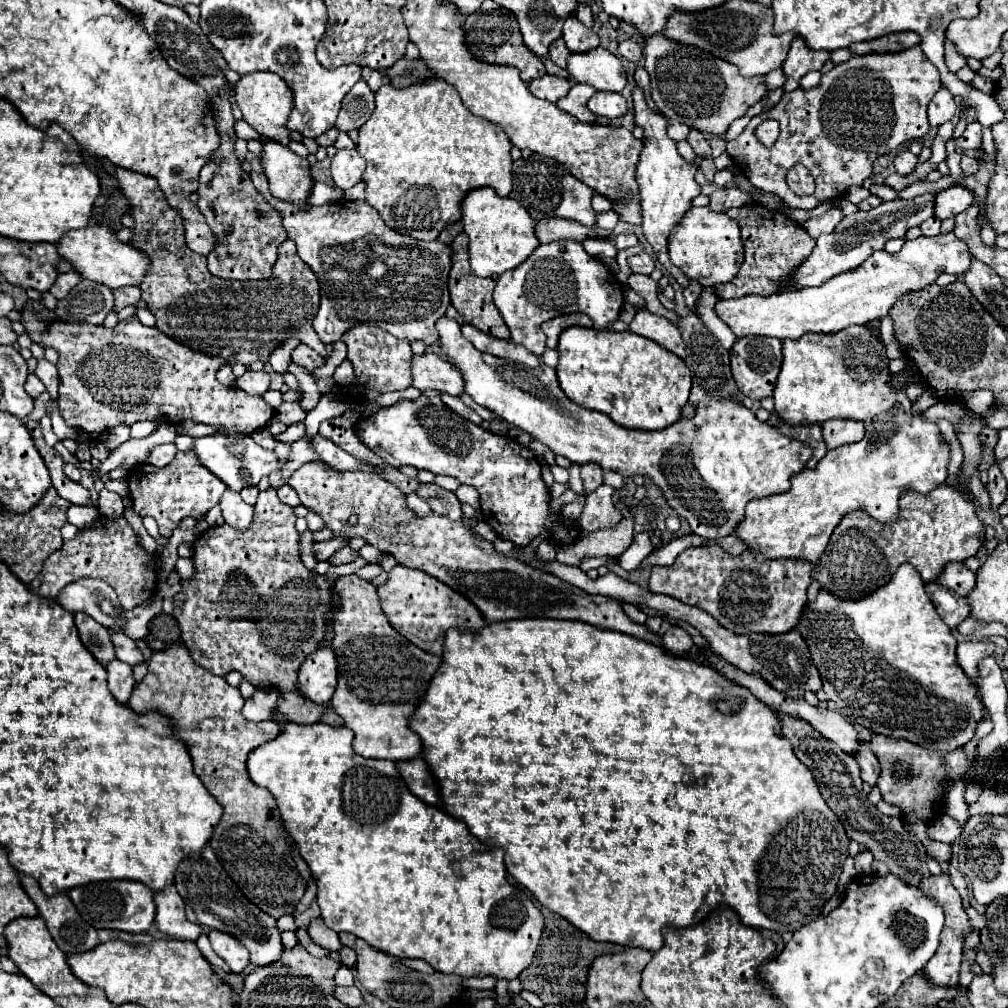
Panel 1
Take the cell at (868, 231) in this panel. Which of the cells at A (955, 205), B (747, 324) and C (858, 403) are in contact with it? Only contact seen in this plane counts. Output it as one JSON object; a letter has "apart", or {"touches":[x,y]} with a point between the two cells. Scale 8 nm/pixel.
{"A":{"touches":[933,204]},"B":{"touches":[837,274]},"C":"apart"}

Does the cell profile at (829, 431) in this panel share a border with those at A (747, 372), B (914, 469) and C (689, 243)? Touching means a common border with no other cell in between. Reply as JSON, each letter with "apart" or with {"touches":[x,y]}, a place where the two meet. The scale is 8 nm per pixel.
{"A":"apart","B":{"touches":[851,443]},"C":"apart"}

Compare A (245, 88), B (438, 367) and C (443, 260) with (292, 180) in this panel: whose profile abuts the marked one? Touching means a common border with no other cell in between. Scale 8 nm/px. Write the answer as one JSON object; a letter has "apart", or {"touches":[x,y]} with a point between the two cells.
{"A":{"touches":[273,140]},"B":"apart","C":{"touches":[280,197]}}

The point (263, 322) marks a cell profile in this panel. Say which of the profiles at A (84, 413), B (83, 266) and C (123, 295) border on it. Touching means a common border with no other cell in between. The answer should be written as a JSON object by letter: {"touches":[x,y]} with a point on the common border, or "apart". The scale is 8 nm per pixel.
{"A":{"touches":[189,347]},"B":{"touches":[146,256]},"C":{"touches":[141,293]}}

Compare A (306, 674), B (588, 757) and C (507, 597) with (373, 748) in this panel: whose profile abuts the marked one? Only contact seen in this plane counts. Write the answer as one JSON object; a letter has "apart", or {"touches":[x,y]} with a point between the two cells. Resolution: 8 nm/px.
{"A":{"touches":[337,673]},"B":{"touches":[417,708]},"C":"apart"}

